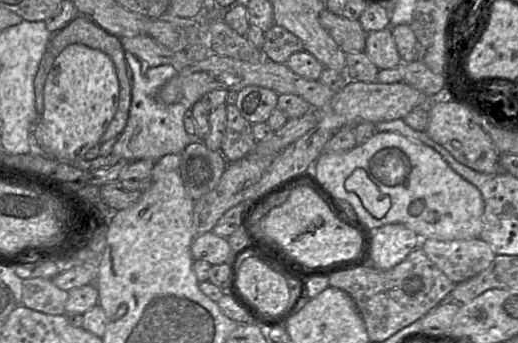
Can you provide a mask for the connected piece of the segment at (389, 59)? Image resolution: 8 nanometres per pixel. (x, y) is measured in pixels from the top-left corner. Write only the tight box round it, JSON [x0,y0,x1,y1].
[365,27,403,69]

